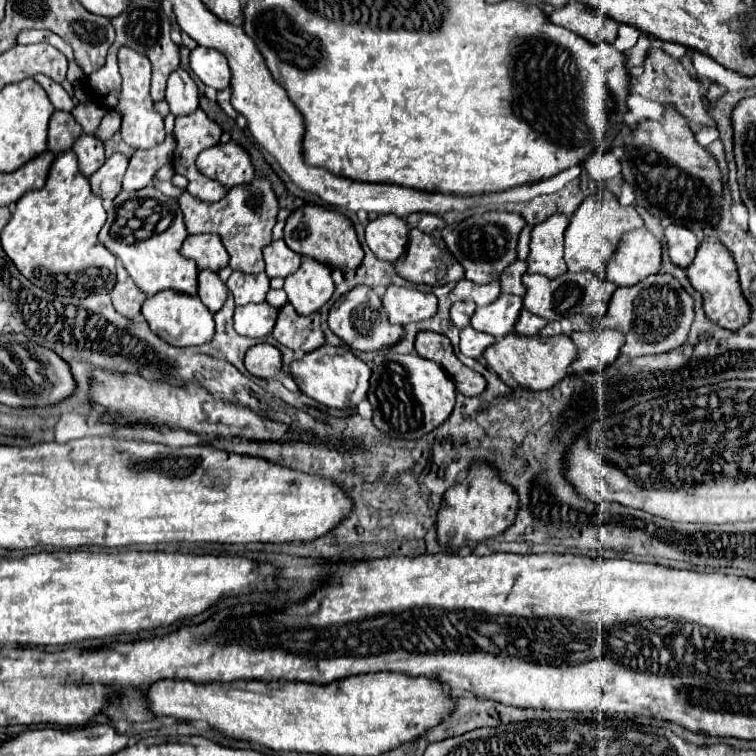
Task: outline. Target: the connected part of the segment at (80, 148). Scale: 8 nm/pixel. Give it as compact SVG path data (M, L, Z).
M81 134L81 138L73 144L73 152L79 158L79 170L87 178L93 172L97 172L103 166L103 162L105 162L103 144L95 136L89 136L89 134Z

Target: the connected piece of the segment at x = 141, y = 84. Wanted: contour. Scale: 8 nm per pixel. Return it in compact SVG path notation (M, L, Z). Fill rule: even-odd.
M123 46L117 52L119 70L123 76L123 90L119 96L119 102L115 110L121 114L121 138L125 144L133 148L153 148L165 140L165 128L163 128L163 116L155 110L155 102L149 94L149 82L151 82L151 62L147 56Z

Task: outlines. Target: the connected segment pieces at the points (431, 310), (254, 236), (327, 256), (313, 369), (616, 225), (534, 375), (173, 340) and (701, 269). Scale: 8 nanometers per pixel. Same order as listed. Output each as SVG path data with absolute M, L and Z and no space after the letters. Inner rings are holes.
M389 286L383 296L383 306L387 308L391 324L409 324L435 316L437 298L429 292L419 292L413 288Z
M253 178L249 184L239 184L227 192L227 196L215 204L207 204L189 192L183 192L179 198L179 206L185 214L185 224L189 234L205 234L215 232L221 236L223 246L227 248L233 270L245 274L259 274L265 270L265 262L261 250L271 242L271 230L277 222L279 202L267 178Z
M307 204L307 206L295 210L287 218L285 244L293 252L297 252L301 256L309 256L317 262L323 262L329 268L357 268L363 260L363 248L357 240L351 220L335 210L329 210L329 208L323 208L317 204Z
M321 346L313 352L297 356L291 366L291 376L297 382L299 390L309 398L325 404L327 408L357 408L361 400L367 398L371 370L369 366L359 360L349 346Z
M603 190L599 194L587 196L579 206L579 210L571 216L569 228L565 232L565 262L569 272L589 270L589 272L595 272L595 276L599 276L601 280L605 280L607 262L617 252L617 246L623 234L637 228L643 228L641 216L633 206L627 206L627 208L621 206L613 192Z
M507 334L505 338L491 344L491 348L487 348L483 356L507 386L525 390L549 390L567 376L567 366L575 360L577 348L565 334L553 338L525 338L519 334Z
M163 290L163 292L153 294L153 296L149 296L145 300L141 314L147 320L149 328L159 338L163 338L167 344L199 346L199 344L209 342L213 338L213 334L215 334L213 314L199 300L199 296L187 296L187 294L181 294L181 292L175 292L175 290Z
M705 236L701 240L697 256L695 256L693 264L687 268L687 274L689 274L689 280L691 280L693 288L703 296L705 314L715 324L719 324L721 328L727 328L731 332L739 330L739 328L743 328L743 324L747 324L747 320L751 316L751 306L749 306L747 298L741 292L735 260L733 260L731 252L727 252L727 248L717 238Z

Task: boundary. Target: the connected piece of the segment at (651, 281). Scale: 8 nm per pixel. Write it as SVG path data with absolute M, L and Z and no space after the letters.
M657 272L647 276L635 286L617 288L609 302L609 310L601 318L599 326L623 332L625 344L621 348L621 354L635 358L645 354L671 352L679 348L687 340L693 318L695 318L693 298L683 290L679 280L673 278L671 274Z

